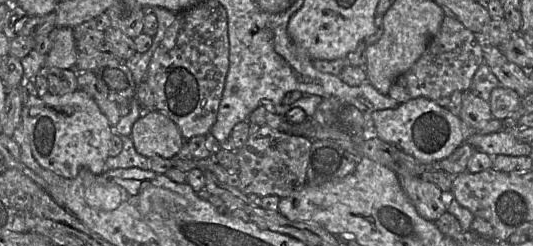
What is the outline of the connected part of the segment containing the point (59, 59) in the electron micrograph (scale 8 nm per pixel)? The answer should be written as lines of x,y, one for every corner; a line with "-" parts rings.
55,27
49,34
52,48
47,56
45,68
75,69
79,53
76,48
73,29

